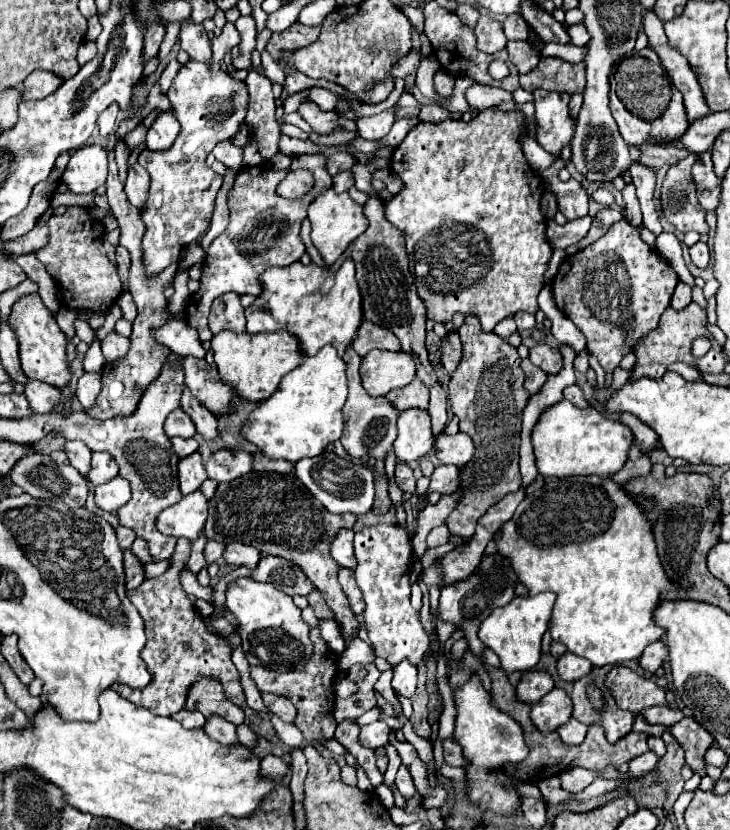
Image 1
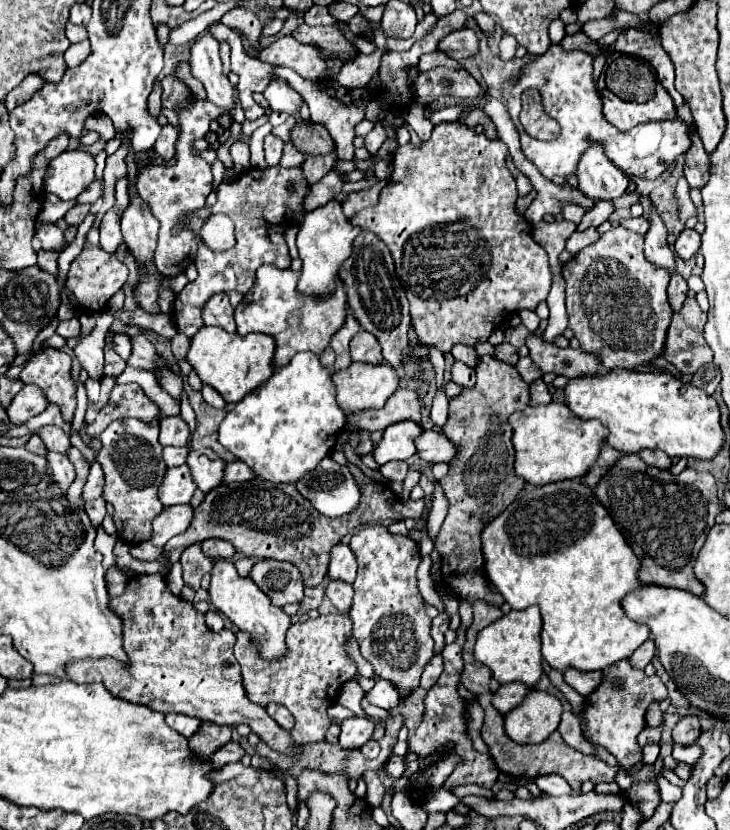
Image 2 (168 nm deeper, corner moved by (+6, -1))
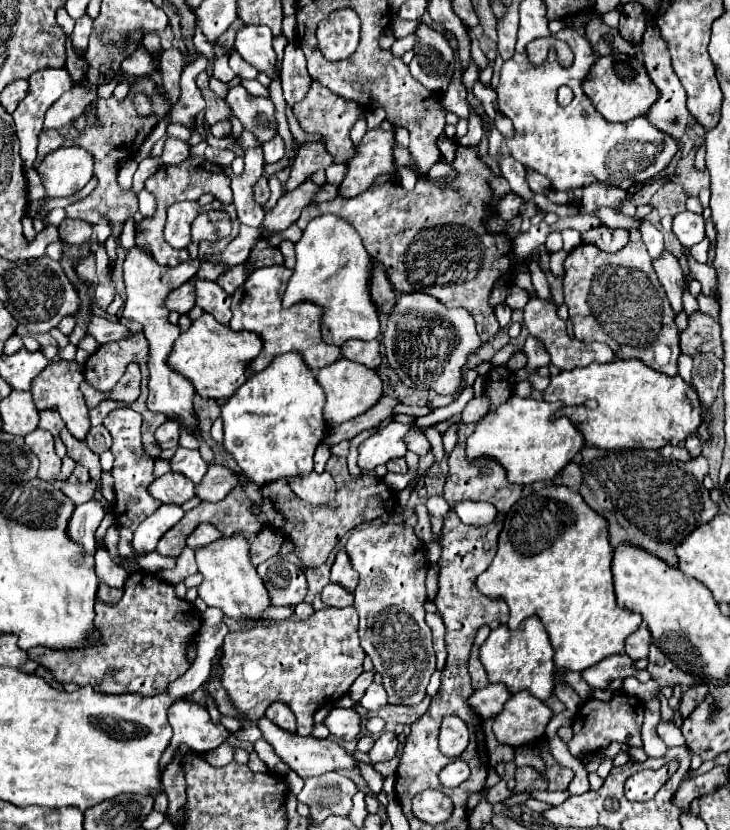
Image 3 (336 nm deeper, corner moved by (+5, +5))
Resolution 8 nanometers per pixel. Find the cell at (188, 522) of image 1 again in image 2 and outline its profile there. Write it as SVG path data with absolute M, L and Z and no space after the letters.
M173 505L165 507L159 517L153 521L153 535L151 543L155 547L163 547L171 537L183 533L193 519L193 507L191 505Z

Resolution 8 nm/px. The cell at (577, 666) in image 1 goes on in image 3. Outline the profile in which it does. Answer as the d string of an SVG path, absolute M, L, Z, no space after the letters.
M612 655L604 659L602 663L596 663L594 667L582 671L582 679L596 689L606 689L606 685L614 679L625 679L635 676L641 683L651 679L647 670L637 670L632 667L632 661L626 655Z

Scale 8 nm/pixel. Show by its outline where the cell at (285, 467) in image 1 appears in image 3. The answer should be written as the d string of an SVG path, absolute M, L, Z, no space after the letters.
M210 465L206 475L202 477L202 481L196 485L196 495L204 501L220 501L224 499L232 487L240 485L242 481L242 473L236 473L224 465Z

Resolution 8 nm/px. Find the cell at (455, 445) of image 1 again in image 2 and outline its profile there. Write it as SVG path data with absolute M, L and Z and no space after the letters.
M431 429L423 431L421 437L417 437L415 445L417 445L417 455L431 465L441 463L441 461L449 463L457 455L455 445L449 439L445 439L443 433L431 431Z

